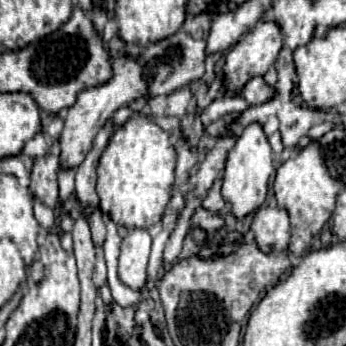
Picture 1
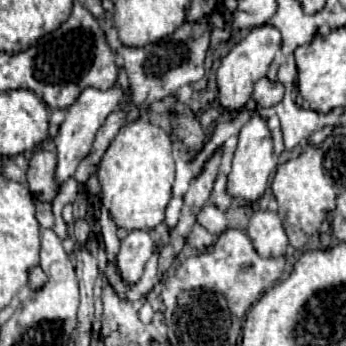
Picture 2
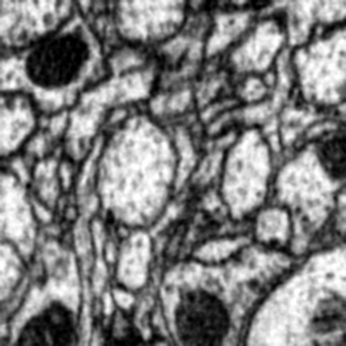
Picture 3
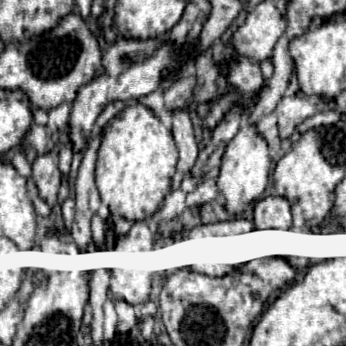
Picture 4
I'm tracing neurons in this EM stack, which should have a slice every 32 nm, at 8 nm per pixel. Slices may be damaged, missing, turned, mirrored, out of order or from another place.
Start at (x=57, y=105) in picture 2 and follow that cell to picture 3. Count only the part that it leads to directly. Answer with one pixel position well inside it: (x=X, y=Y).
(x=52, y=73)

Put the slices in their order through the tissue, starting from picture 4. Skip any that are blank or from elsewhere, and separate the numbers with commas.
4, 3, 1, 2

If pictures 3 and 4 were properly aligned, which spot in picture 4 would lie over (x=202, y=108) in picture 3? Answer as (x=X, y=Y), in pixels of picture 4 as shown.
(x=201, y=101)

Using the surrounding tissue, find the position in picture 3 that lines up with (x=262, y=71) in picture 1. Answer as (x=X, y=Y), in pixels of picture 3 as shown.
(x=262, y=71)

